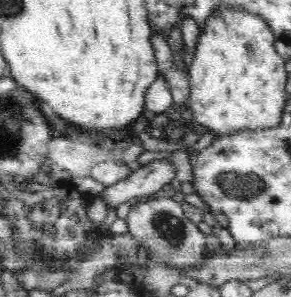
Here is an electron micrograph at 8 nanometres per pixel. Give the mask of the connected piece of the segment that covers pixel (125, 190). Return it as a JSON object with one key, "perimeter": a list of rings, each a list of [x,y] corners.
{"perimeter":[[[154,160],[149,164],[140,166],[126,179],[106,186],[98,195],[103,197],[107,207],[118,207],[132,197],[153,195],[162,189],[165,183],[175,180],[174,166],[165,160]]]}

